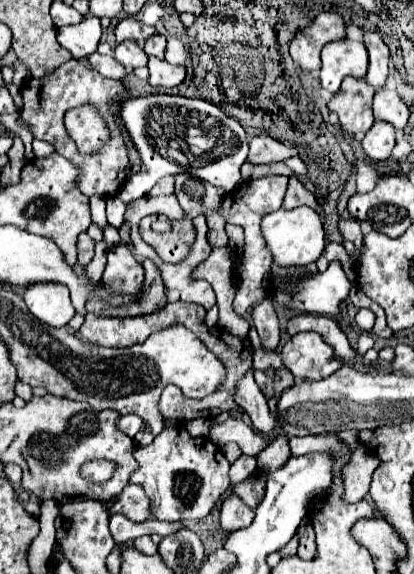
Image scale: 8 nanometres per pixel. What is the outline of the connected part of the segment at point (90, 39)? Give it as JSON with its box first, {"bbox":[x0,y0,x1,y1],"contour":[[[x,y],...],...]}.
{"bbox":[58,16,102,60],"contour":[[[86,16],[76,26],[58,28],[58,42],[72,54],[74,60],[86,58],[88,54],[96,52],[100,36],[102,30],[100,30],[100,20],[96,16]]]}

